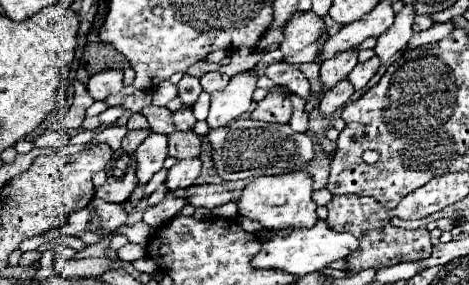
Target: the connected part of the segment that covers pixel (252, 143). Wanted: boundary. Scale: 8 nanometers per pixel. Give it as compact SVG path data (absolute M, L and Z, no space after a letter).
M236 119L224 127L210 129L208 141L212 145L212 159L214 159L216 173L224 181L256 177L270 167L286 171L310 161L314 155L312 141L304 133L292 131L288 123L278 125L278 123L262 123L254 119Z

